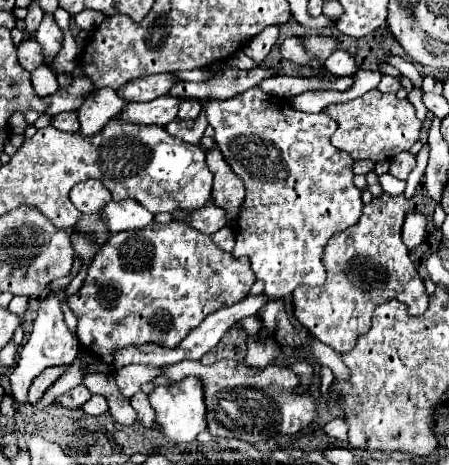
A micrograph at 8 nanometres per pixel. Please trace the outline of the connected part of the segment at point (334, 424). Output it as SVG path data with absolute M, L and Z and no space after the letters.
M335 418L335 420L327 422L327 424L323 426L323 430L325 430L329 436L337 438L339 442L347 442L347 436L345 436L347 428L345 428L345 424L343 424L343 420L341 420L341 418Z

